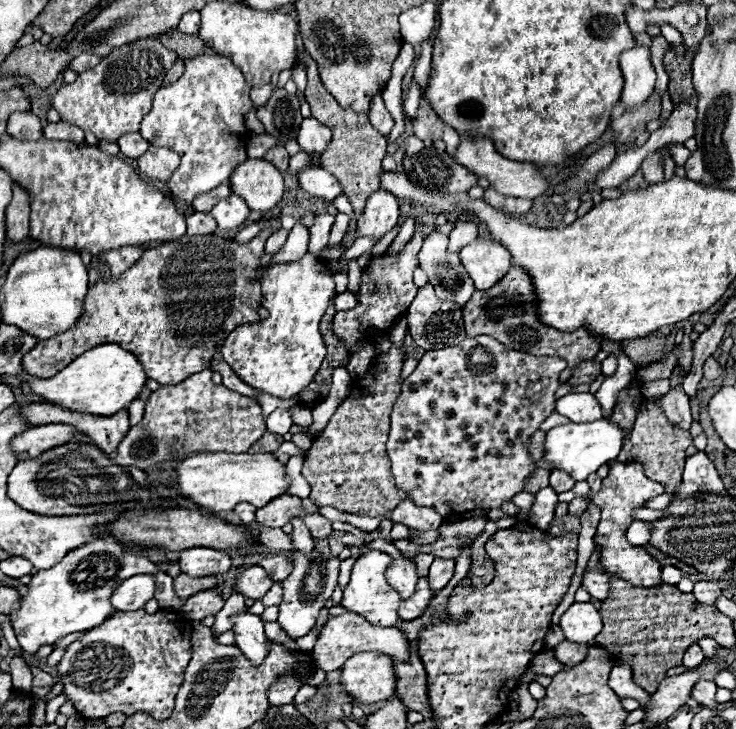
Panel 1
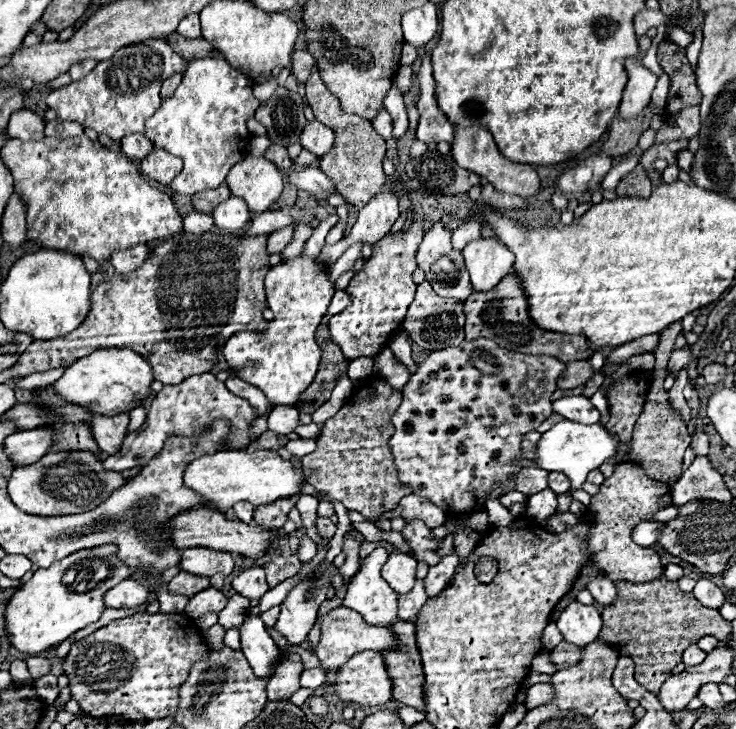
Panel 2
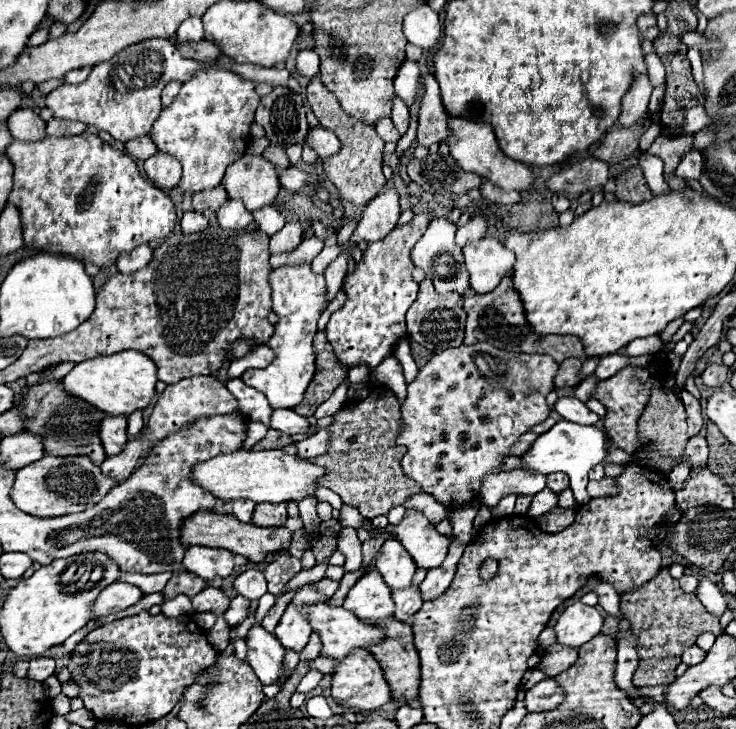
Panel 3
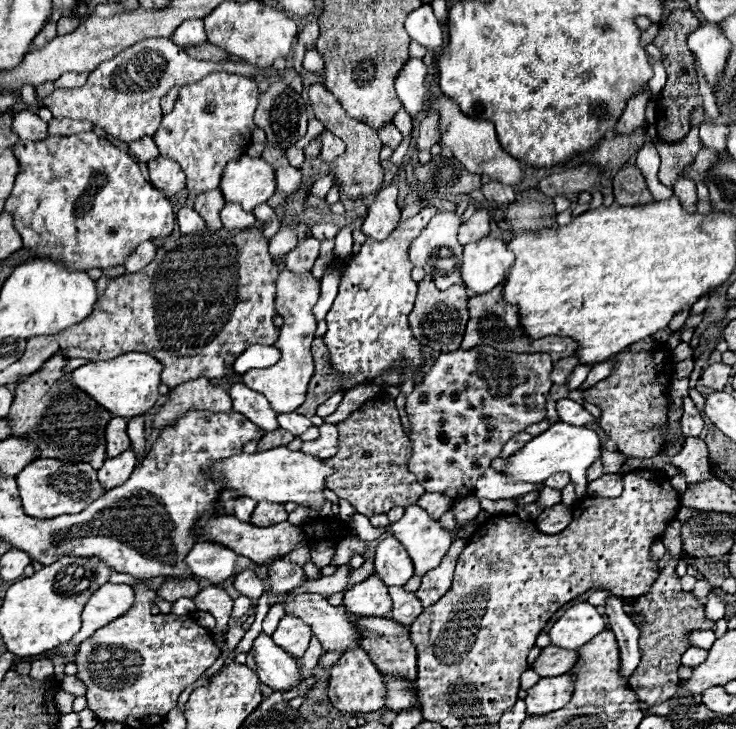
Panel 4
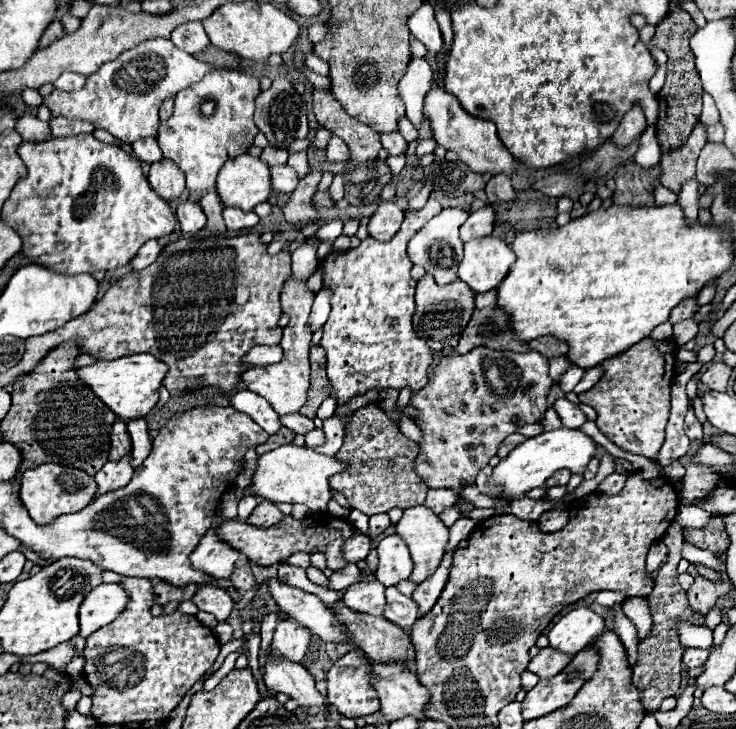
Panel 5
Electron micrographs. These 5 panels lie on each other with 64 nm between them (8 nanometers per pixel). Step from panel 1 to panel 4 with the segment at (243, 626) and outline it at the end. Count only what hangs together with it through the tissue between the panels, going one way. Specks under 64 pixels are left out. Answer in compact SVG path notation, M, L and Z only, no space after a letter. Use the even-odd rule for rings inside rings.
M260 634L254 640L252 650L256 652L256 666L262 684L274 688L276 692L278 690L288 692L296 690L304 682L296 660L282 648L278 648L270 636Z

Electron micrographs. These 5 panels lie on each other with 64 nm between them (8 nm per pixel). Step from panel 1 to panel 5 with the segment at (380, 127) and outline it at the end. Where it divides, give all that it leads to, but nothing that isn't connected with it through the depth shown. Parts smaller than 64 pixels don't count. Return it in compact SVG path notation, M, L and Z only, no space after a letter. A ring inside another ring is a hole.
M392 132L392 134L380 134L382 136L382 146L388 150L390 156L400 156L406 152L408 144L406 140L400 136L400 132Z

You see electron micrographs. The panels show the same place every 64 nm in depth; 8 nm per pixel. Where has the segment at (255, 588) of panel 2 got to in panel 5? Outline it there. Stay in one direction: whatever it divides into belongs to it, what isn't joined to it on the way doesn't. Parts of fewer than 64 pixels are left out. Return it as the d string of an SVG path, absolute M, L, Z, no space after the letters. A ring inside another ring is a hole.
M236 566L236 568L234 568L234 574L230 576L230 582L232 582L232 586L234 586L236 590L240 590L240 592L246 592L246 590L250 590L250 588L256 586L256 580L254 580L254 576L252 576L250 566Z

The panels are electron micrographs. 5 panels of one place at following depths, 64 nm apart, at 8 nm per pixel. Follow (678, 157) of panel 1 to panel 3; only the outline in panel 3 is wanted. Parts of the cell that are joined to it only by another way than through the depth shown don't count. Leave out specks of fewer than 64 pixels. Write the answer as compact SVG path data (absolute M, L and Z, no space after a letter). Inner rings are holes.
M692 150L690 154L686 154L682 158L682 162L676 168L676 176L680 178L690 178L690 180L698 180L702 176L702 166L704 166L704 158L698 150Z

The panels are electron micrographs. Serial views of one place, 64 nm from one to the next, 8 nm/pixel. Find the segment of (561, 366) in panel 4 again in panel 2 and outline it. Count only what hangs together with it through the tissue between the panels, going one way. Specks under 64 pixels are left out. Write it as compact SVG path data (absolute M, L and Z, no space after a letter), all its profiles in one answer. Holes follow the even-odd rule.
M568 362L564 374L558 380L558 388L566 390L566 388L576 388L586 384L592 378L594 370L590 368L588 362Z

